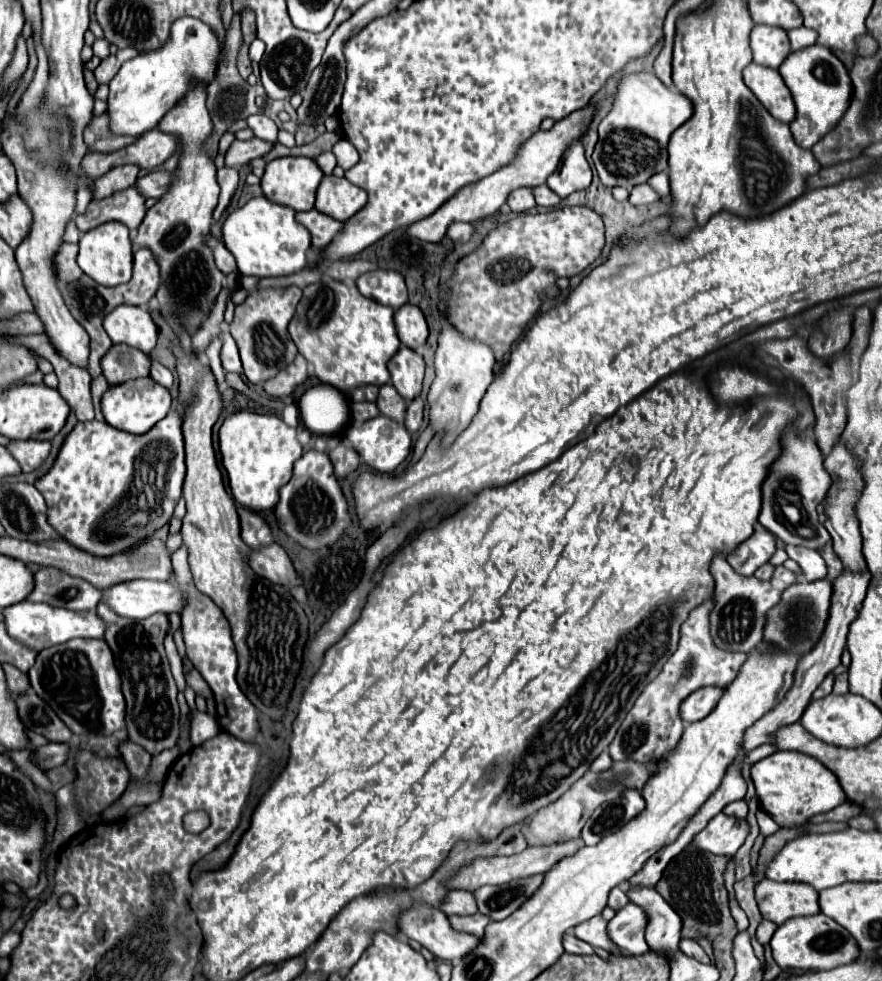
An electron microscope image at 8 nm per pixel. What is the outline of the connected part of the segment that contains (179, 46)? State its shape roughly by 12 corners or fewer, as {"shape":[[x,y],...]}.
{"shape":[[192,17],[110,81],[114,135],[140,137],[210,83],[222,45]]}

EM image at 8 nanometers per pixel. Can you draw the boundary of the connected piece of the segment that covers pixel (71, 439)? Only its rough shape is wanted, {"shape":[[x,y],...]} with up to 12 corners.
{"shape":[[180,411],[144,435],[76,423],[34,483],[94,557],[162,529],[182,497]]}

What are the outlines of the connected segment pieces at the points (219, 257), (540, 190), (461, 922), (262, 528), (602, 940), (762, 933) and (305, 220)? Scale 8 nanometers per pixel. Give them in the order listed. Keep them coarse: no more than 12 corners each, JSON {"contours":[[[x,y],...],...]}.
{"contours":[[[208,235],[216,267],[224,275],[236,271],[234,255],[220,239]],[[548,185],[534,187],[540,207],[558,207],[560,197]],[[482,913],[468,917],[452,915],[456,931],[482,939],[490,917]],[[236,507],[248,547],[272,543],[268,523],[254,511]],[[600,915],[576,925],[574,935],[614,953]],[[762,919],[755,936],[762,945],[769,944],[776,924]],[[316,209],[296,213],[314,247],[328,247],[340,221]]]}

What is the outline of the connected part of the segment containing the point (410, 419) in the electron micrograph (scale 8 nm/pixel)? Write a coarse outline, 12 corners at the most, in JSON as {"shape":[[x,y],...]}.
{"shape":[[424,399],[408,403],[406,429],[416,433],[424,417]]}

